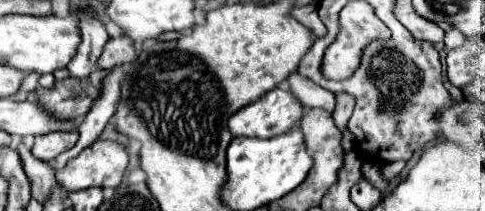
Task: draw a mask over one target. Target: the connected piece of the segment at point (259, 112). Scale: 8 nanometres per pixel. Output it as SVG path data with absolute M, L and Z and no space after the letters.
M274 88L256 102L240 108L230 116L228 128L232 136L272 138L292 130L304 116L300 100L290 90Z

